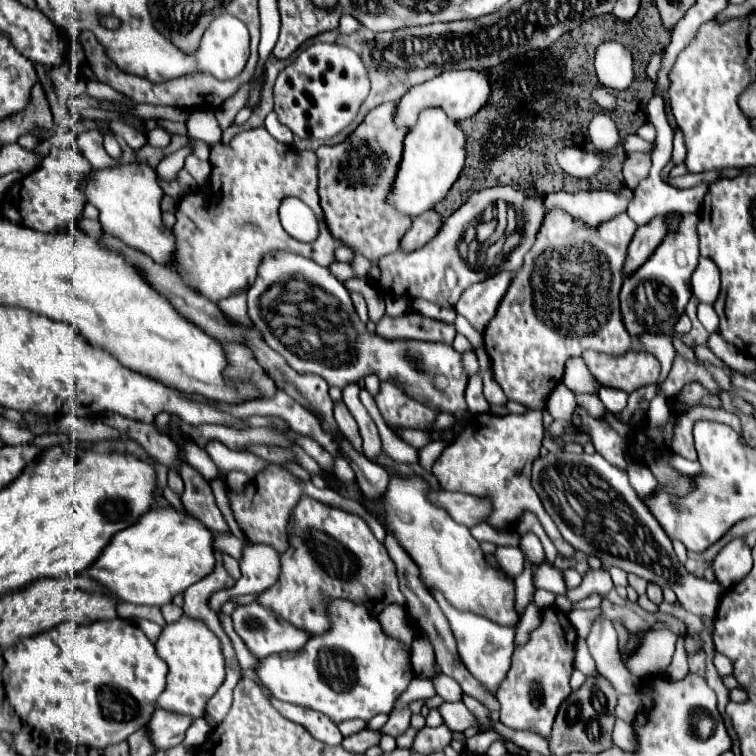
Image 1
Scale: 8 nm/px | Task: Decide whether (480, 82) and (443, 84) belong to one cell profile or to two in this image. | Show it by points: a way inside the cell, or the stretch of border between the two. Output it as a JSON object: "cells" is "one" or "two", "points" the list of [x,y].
{"cells":"one","points":[[462,88]]}

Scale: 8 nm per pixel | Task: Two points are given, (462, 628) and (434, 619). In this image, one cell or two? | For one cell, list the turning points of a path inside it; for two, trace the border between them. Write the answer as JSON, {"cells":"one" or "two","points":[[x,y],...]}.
{"cells":"two","points":[[429,590],[433,600],[436,600],[442,613],[448,619],[457,643],[458,653],[464,665],[490,693],[496,694]]}

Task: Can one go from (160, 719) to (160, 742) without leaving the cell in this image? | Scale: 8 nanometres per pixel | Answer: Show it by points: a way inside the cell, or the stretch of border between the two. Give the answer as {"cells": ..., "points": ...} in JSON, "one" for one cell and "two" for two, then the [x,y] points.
{"cells":"one","points":[[160,731]]}

